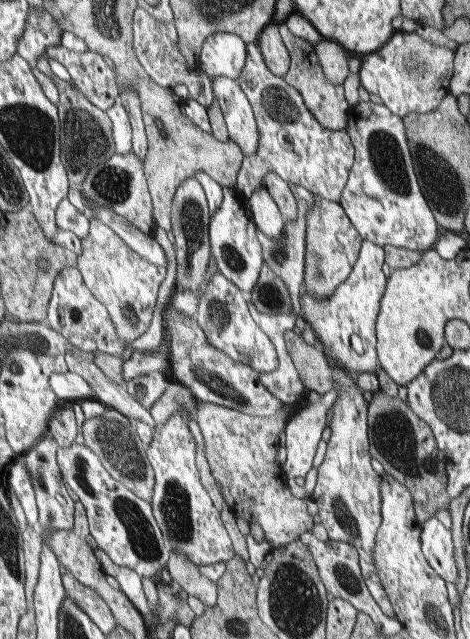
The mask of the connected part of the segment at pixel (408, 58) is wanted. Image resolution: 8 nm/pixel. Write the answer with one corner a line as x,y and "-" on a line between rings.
397,31
379,50
361,57
361,85
367,92
377,94
381,102
401,118
409,113
429,112
449,92
454,51
445,46
435,46
415,31

